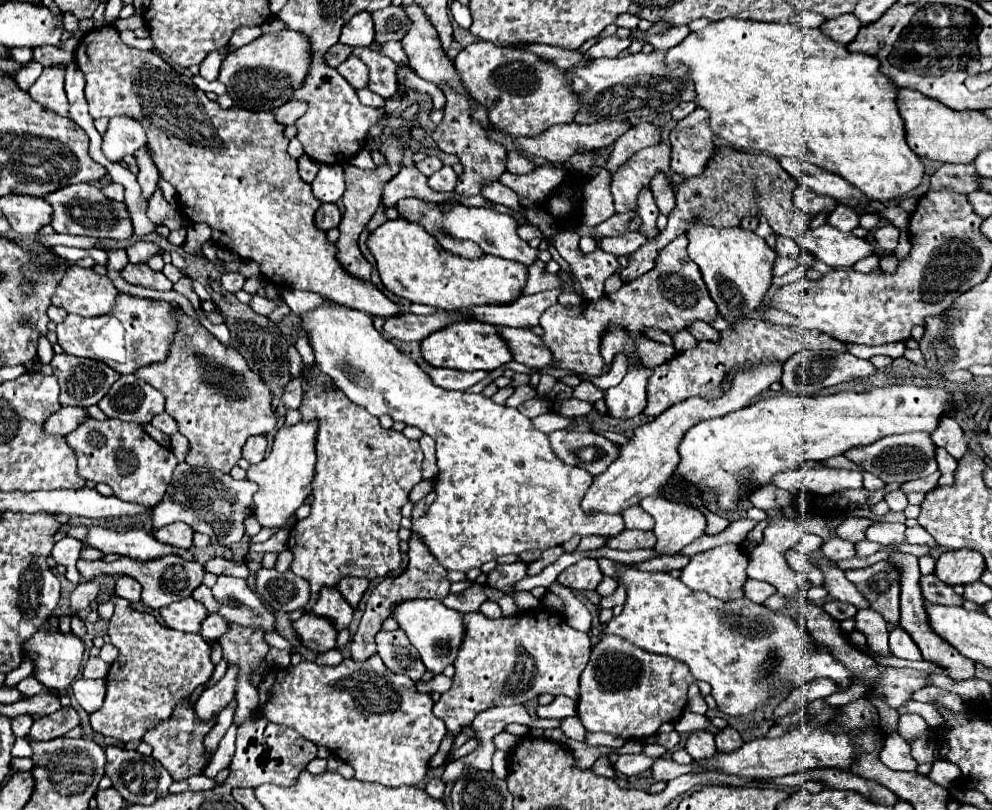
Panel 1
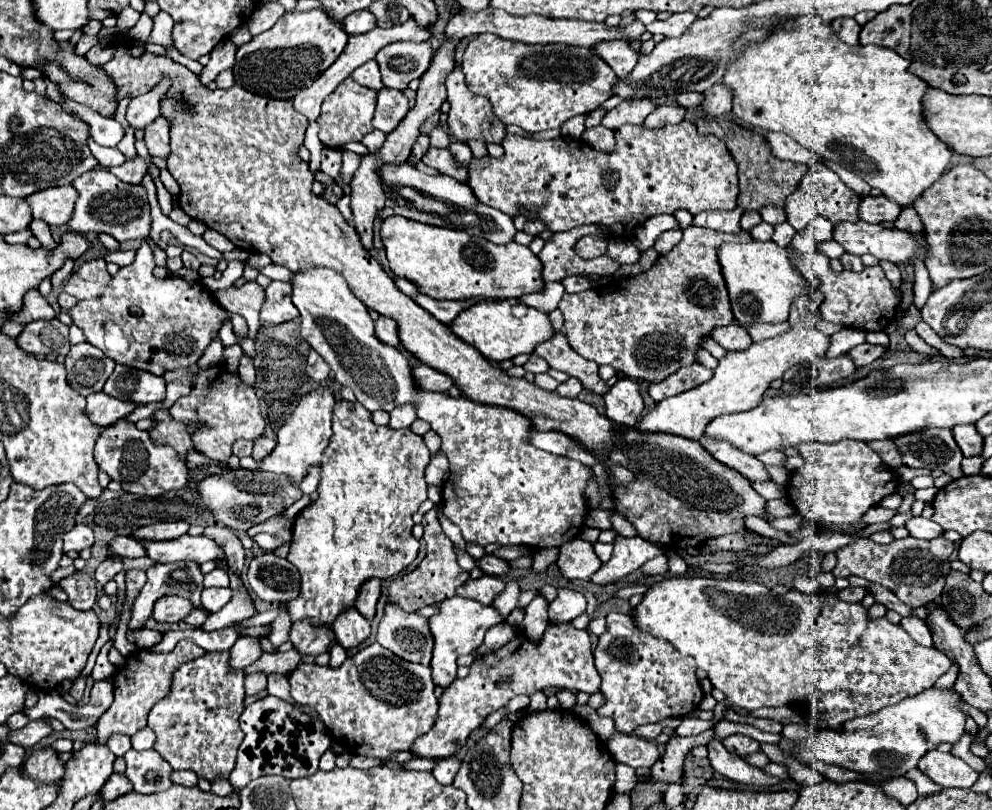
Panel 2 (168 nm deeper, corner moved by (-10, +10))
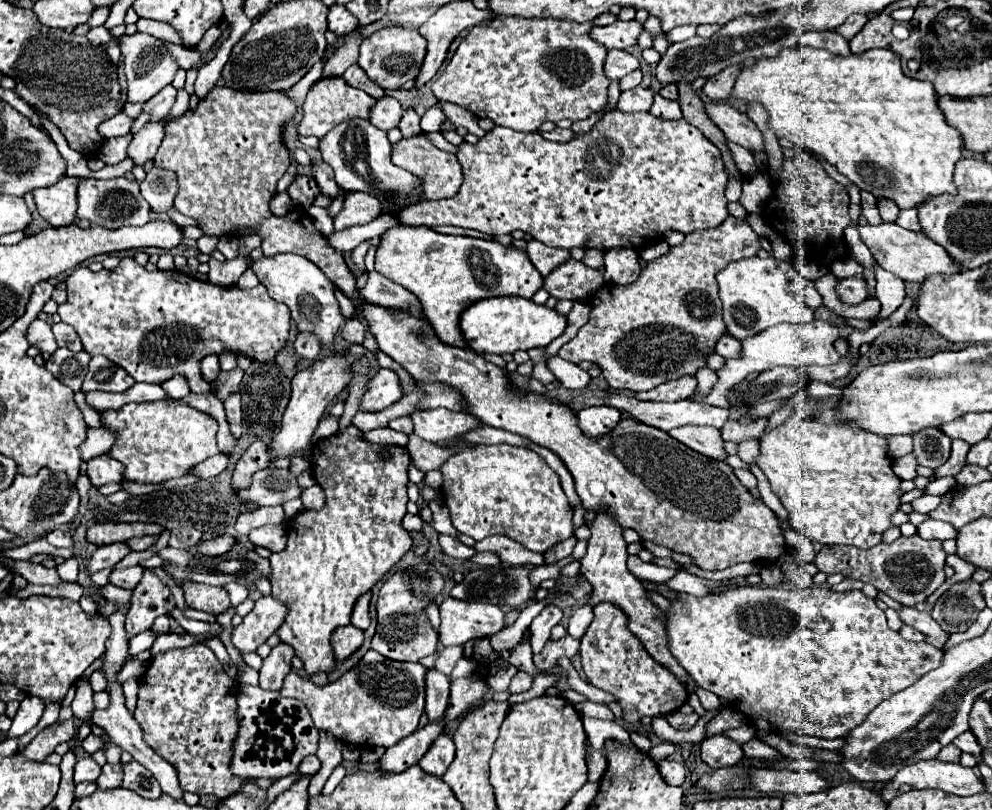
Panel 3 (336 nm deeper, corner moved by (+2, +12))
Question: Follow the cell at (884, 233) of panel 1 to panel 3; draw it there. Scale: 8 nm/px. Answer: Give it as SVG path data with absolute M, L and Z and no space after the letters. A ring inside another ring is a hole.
M909 208L909 210L901 210L901 218L897 218L897 224L913 230L913 232L921 232L921 224L917 218L917 208Z

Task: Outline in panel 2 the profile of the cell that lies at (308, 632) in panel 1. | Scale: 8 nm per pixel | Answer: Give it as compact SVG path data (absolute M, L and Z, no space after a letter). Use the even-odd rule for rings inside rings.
M309 618L293 622L289 640L295 644L295 648L301 654L313 654L313 656L329 652L331 646L337 642L333 628L315 626L315 624L311 624Z

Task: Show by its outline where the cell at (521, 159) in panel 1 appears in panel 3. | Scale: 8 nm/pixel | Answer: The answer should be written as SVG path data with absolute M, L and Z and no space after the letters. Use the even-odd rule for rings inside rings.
M605 112L587 134L569 142L549 142L537 132L517 132L495 126L475 146L463 142L457 152L465 180L459 192L447 200L419 202L405 208L397 220L407 226L461 226L489 236L523 230L531 238L553 248L631 248L641 250L649 242L661 240L667 230L689 234L717 228L727 214L727 172L721 152L689 122L661 120L649 112Z

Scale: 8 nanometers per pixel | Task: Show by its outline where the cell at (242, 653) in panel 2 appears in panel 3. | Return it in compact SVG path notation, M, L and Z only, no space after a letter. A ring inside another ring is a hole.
M261 596L255 608L233 628L233 644L239 652L255 652L283 624L289 608L273 596Z

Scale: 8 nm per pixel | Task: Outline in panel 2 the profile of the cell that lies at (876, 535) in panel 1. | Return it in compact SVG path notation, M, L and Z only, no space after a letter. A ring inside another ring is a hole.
M913 516L907 520L907 530L911 536L915 538L937 538L941 536L943 528L939 524L935 524L933 520L927 520L927 518L921 518L921 516Z

